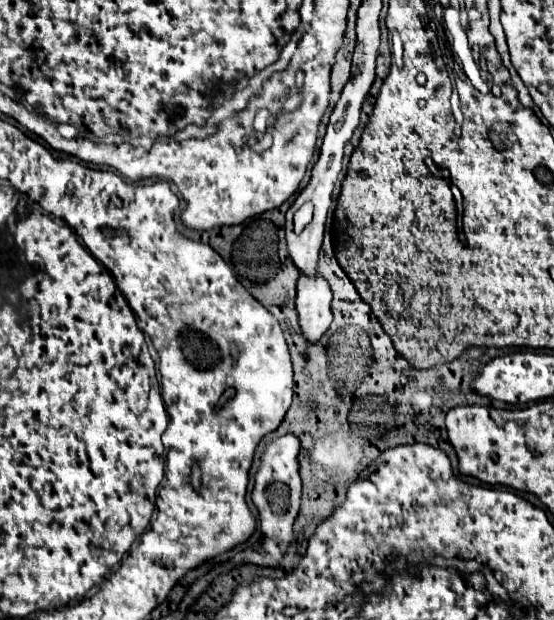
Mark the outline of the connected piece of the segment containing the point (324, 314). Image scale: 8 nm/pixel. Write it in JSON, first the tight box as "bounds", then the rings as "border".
{"bounds":[296,275,332,343],"border":[[[302,275],[298,279],[296,311],[302,335],[308,343],[318,343],[320,337],[328,331],[332,323],[330,301],[332,301],[332,291],[324,277]]]}

